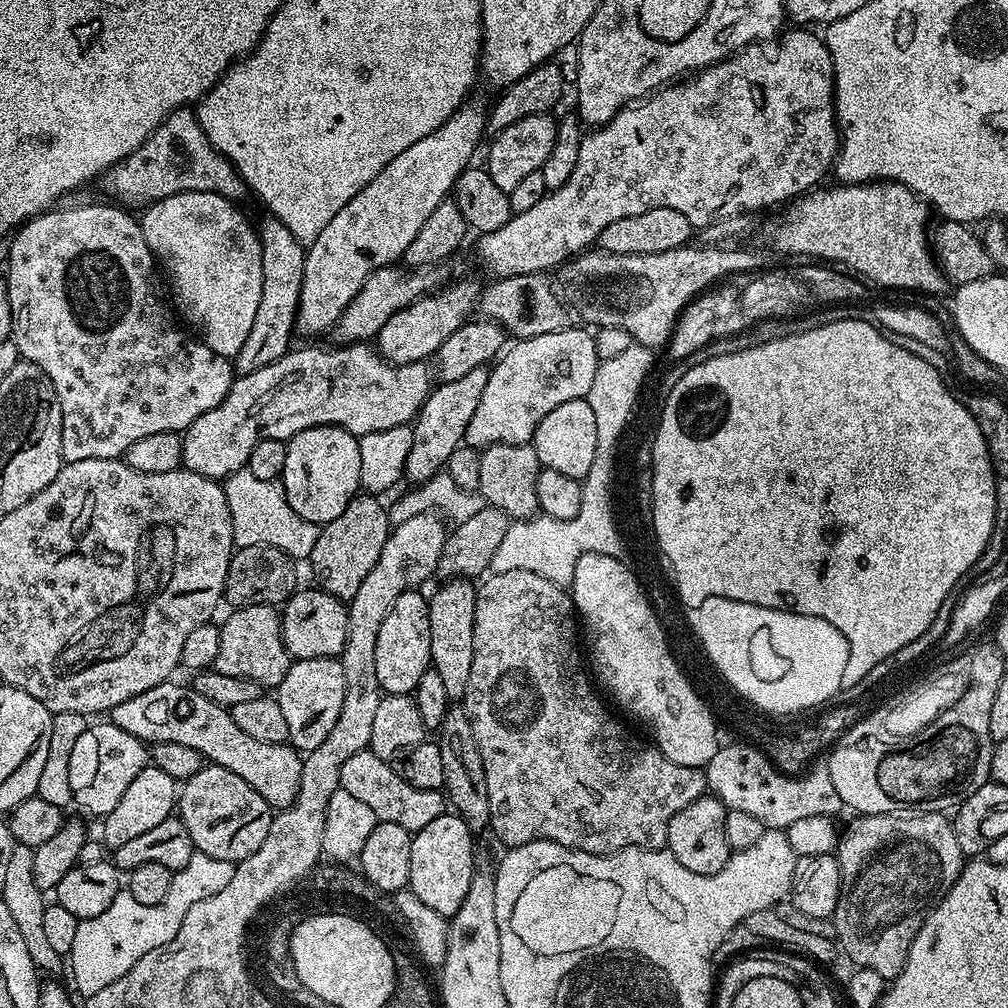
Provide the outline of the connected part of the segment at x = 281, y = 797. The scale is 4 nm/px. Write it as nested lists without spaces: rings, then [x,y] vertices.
[[[172,683],[159,684],[150,690],[142,690],[142,694],[134,694],[134,698],[126,698],[126,702],[118,702],[110,713],[110,723],[149,745],[178,742],[181,746],[190,746],[198,750],[205,761],[230,770],[230,774],[238,774],[242,782],[250,782],[272,809],[290,807],[296,801],[298,786],[302,782],[304,762],[301,753],[289,743],[271,744],[250,738],[250,734],[234,726],[229,709],[214,706],[214,702],[202,698],[202,694],[190,686],[184,685],[183,688]]]

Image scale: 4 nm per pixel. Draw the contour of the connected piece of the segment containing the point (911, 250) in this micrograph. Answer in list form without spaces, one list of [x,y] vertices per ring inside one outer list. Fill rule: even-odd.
[[[891,182],[837,183],[836,188],[824,187],[817,187],[796,197],[783,209],[785,212],[777,218],[776,225],[768,232],[778,251],[785,252],[788,256],[808,256],[804,258],[821,256],[821,261],[843,266],[849,273],[872,284],[881,284],[884,288],[917,288],[921,294],[940,294],[944,287],[949,287],[950,282],[936,263],[930,243],[930,205],[927,200],[917,196],[906,186]]]

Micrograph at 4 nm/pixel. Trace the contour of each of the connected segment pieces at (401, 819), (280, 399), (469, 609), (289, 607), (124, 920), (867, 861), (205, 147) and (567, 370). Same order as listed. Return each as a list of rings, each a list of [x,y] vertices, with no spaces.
[[[371,750],[354,754],[342,764],[340,788],[353,798],[359,798],[365,806],[370,806],[377,821],[394,822],[394,826],[402,826],[402,830],[413,834],[434,822],[434,818],[445,815],[446,796],[443,791],[418,790],[418,786],[410,786],[407,778],[392,767],[389,761],[378,758],[378,754]]]
[[[364,342],[335,347],[300,348],[297,352],[296,349],[289,350],[280,360],[245,376],[237,375],[222,402],[214,406],[214,410],[206,410],[206,414],[184,429],[183,467],[194,474],[223,482],[235,472],[247,469],[250,450],[254,450],[254,446],[263,440],[287,442],[302,430],[319,424],[338,424],[359,438],[372,431],[390,430],[391,427],[411,425],[415,421],[416,413],[424,405],[424,399],[434,384],[434,376],[427,363],[390,364],[380,357],[375,347]]]
[[[448,578],[428,600],[431,668],[442,677],[449,701],[463,701],[474,663],[474,606],[477,585],[468,578]]]
[[[318,586],[301,587],[284,601],[280,612],[282,642],[293,661],[310,658],[336,658],[346,646],[348,610],[345,601],[323,592]]]
[[[193,851],[190,862],[172,873],[170,890],[166,898],[158,902],[158,906],[142,906],[133,896],[119,895],[98,914],[98,918],[81,920],[74,937],[74,946],[70,953],[72,960],[72,980],[87,998],[98,994],[98,990],[106,990],[110,982],[118,982],[126,971],[124,960],[124,944],[135,950],[158,950],[158,946],[166,946],[174,934],[178,934],[178,926],[182,926],[182,918],[186,918],[186,910],[194,906],[194,902],[202,902],[202,898],[210,898],[210,894],[218,894],[234,878],[236,864],[222,858],[210,858],[210,854]]]
[[[942,812],[861,815],[845,832],[843,829],[842,836],[834,853],[840,867],[840,897],[834,917],[836,940],[843,955],[845,952],[857,969],[869,968],[880,974],[885,982],[891,982],[902,970],[910,946],[924,925],[924,917],[930,908],[928,900],[935,901],[952,889],[966,858],[954,838],[951,819]]]
[[[185,106],[174,110],[160,123],[124,160],[109,168],[102,177],[105,197],[115,199],[121,205],[140,204],[147,206],[157,200],[164,200],[179,192],[216,192],[227,200],[240,202],[249,195],[244,180],[236,172],[235,166],[206,138],[202,126],[196,121],[196,113]]]
[[[569,326],[558,330],[558,334],[538,334],[538,338],[516,340],[513,348],[511,345],[495,361],[494,367],[488,374],[486,391],[482,393],[482,402],[478,402],[478,410],[474,410],[474,418],[470,418],[470,426],[464,435],[465,441],[471,447],[483,450],[491,444],[529,443],[536,432],[538,422],[542,422],[542,418],[546,418],[546,414],[550,414],[554,406],[562,406],[562,402],[574,402],[587,397],[590,382],[594,382],[598,363],[596,338],[591,331],[580,328]]]

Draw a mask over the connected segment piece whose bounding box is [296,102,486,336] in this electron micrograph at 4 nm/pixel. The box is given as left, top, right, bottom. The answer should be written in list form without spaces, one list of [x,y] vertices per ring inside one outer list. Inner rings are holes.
[[[465,102],[459,110],[445,122],[441,128],[434,130],[434,134],[426,134],[426,138],[414,142],[398,154],[398,158],[390,161],[384,169],[330,222],[326,222],[326,230],[314,238],[312,244],[307,245],[304,253],[304,273],[302,274],[302,294],[296,311],[296,332],[305,332],[308,336],[316,336],[319,332],[335,329],[338,318],[350,306],[350,302],[362,290],[362,286],[370,274],[374,274],[379,268],[395,265],[403,257],[405,250],[418,238],[418,230],[426,226],[426,218],[434,214],[434,210],[443,200],[449,199],[450,193],[456,187],[456,180],[473,163],[472,155],[480,144],[480,139],[486,136],[486,112],[473,102]]]

